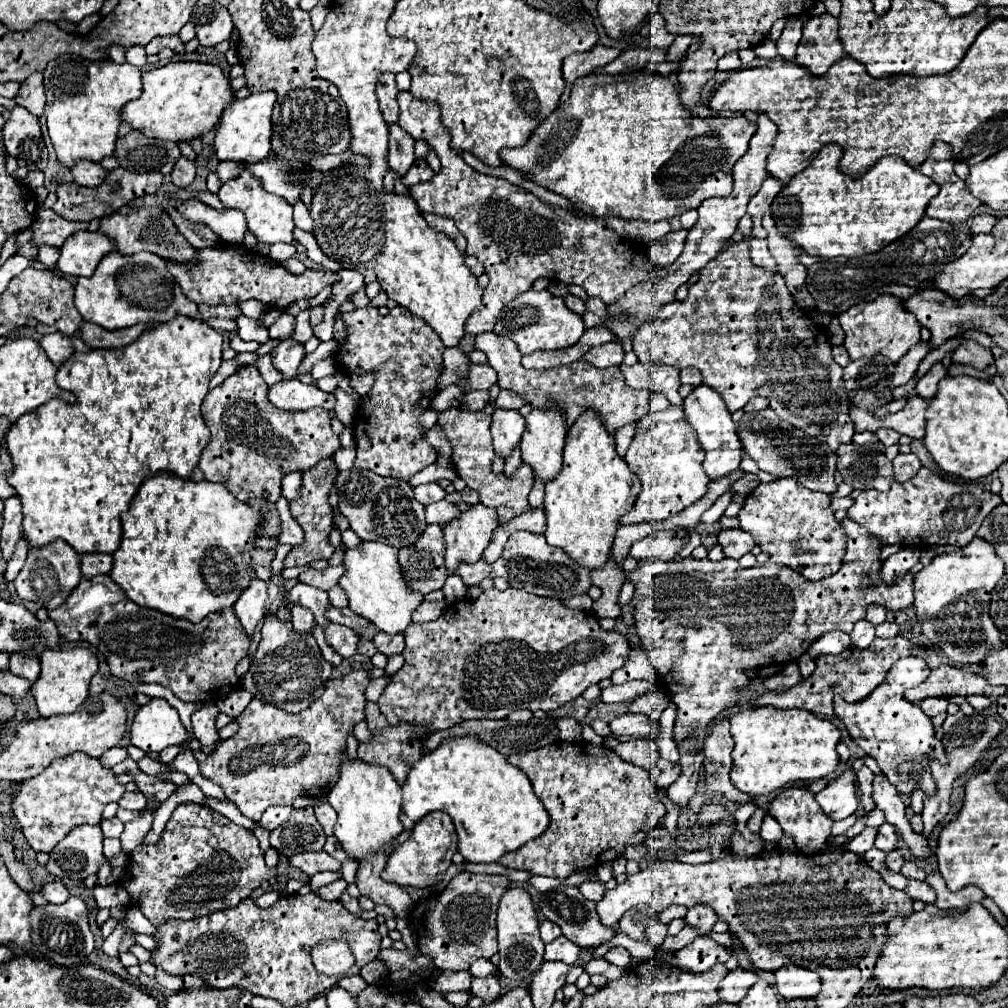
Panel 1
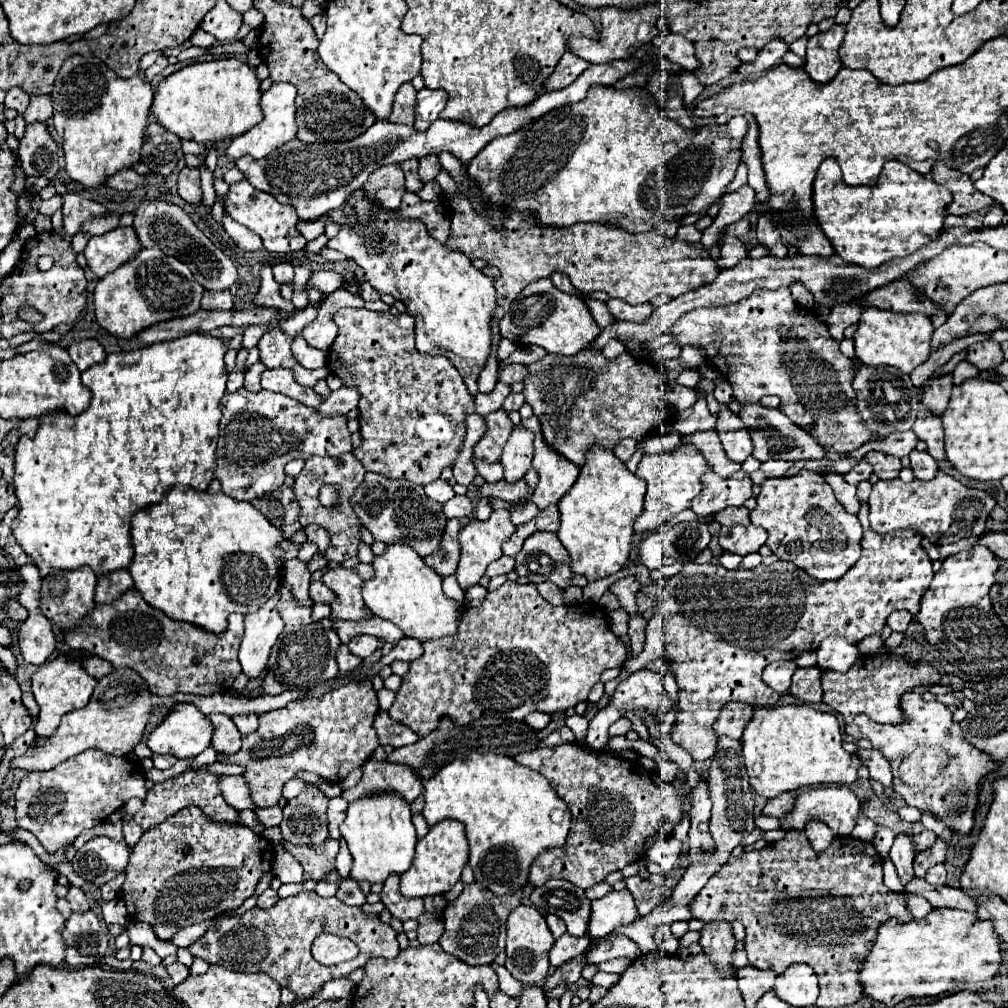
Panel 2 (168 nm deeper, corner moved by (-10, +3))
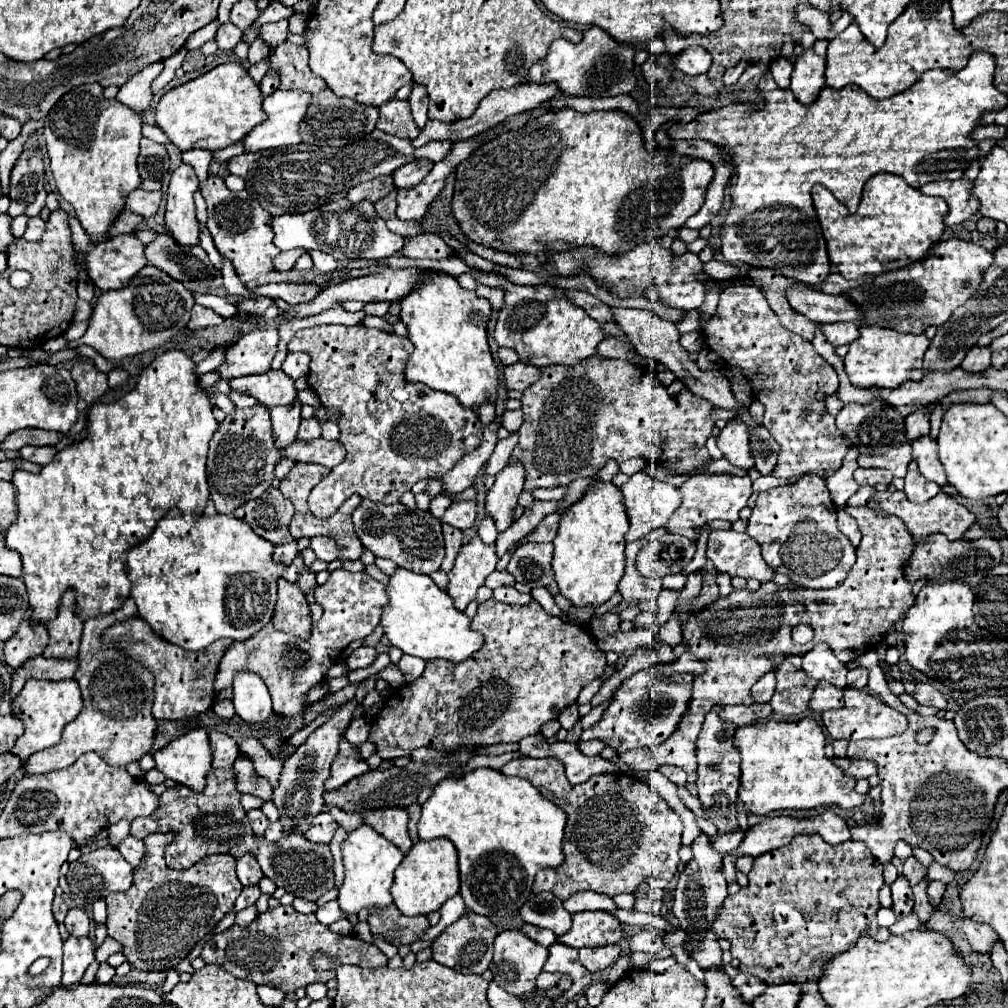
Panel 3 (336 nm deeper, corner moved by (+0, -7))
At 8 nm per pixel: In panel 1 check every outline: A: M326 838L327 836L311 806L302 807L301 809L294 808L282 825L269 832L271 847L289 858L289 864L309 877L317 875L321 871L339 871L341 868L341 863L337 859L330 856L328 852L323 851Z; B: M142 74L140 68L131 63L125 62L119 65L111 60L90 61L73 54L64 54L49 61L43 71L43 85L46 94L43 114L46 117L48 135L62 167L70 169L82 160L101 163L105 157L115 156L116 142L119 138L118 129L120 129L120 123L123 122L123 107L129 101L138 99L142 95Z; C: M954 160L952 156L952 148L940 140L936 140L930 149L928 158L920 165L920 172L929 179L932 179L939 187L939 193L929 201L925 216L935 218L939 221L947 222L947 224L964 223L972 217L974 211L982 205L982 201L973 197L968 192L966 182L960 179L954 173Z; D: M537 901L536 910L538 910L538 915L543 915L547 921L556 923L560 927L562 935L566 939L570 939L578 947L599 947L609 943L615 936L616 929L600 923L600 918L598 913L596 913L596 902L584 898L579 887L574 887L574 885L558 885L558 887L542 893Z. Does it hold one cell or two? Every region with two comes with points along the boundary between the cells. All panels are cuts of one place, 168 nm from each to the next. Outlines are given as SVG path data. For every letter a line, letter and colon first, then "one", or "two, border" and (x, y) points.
A: two, border (322, 850), (297, 852), (289, 858)
B: one
C: one
D: one

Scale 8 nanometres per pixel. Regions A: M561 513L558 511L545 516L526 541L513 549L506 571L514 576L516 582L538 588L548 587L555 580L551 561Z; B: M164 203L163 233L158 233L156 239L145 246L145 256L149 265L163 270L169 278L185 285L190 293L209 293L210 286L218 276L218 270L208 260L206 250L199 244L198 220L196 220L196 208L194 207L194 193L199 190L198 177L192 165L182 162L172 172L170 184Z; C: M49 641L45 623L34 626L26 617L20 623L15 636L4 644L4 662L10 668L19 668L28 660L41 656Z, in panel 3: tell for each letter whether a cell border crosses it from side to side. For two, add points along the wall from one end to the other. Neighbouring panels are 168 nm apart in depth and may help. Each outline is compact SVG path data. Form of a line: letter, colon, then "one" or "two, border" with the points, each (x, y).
A: two, border (526, 540), (539, 542), (552, 543)
B: two, border (163, 233), (167, 234), (174, 242), (181, 246), (197, 245)
C: one

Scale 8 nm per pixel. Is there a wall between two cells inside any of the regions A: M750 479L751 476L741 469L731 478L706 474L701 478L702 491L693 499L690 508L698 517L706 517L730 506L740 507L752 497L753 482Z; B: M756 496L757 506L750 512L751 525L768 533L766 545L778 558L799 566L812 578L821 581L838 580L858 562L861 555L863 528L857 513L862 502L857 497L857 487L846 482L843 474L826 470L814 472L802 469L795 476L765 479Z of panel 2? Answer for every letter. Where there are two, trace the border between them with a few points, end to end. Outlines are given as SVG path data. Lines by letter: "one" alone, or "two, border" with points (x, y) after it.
A: one
B: two, border (819, 472), (837, 500), (848, 511), (856, 515)

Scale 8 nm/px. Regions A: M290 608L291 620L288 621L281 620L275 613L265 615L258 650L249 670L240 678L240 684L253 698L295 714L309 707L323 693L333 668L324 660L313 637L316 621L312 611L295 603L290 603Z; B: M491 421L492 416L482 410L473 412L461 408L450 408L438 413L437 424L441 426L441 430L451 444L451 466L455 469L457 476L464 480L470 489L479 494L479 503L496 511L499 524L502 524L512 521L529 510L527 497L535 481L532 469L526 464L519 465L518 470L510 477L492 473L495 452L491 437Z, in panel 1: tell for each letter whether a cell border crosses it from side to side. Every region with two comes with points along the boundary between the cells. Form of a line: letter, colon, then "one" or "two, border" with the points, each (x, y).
A: two, border (291, 620), (291, 625), (297, 631), (303, 633), (311, 632)
B: one

